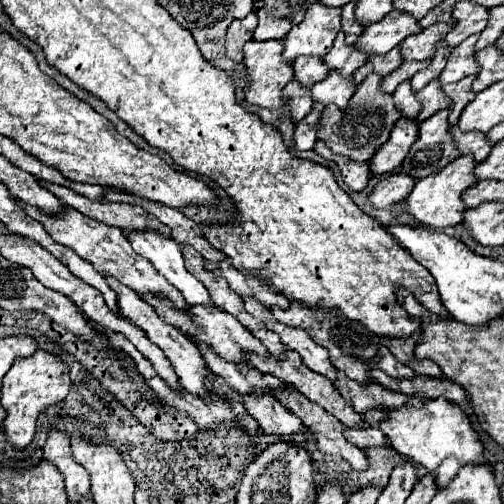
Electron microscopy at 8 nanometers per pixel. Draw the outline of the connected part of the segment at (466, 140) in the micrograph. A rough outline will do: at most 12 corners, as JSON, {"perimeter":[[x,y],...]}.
{"perimeter":[[449,129],[459,153],[471,153],[477,163],[489,155],[493,143],[483,133]]}

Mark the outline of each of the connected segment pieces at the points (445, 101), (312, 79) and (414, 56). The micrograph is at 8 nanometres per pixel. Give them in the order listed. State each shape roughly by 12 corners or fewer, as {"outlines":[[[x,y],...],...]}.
{"outlines":[[[431,81],[415,97],[423,105],[417,121],[451,105],[439,81]],[[321,57],[293,61],[295,79],[305,87],[329,73]],[[435,23],[401,41],[401,57],[425,61],[435,53],[449,23]]]}

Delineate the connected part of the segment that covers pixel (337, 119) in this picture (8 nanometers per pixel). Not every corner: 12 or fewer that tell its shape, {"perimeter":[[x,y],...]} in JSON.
{"perimeter":[[367,75],[349,105],[327,107],[317,139],[369,161],[401,117],[381,77]]}

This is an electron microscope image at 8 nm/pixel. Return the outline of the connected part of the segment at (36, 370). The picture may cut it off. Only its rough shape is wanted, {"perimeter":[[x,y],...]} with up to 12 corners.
{"perimeter":[[53,353],[17,361],[1,387],[7,441],[25,451],[39,415],[67,397]]}

